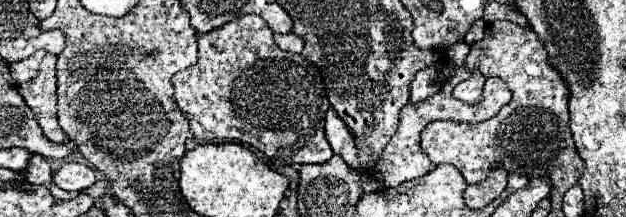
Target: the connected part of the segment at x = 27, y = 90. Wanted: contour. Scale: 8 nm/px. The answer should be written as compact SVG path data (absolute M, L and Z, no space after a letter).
M46 53L38 77L20 85L18 91L34 111L44 135L54 143L68 143L68 137L60 129L56 117L56 55Z

